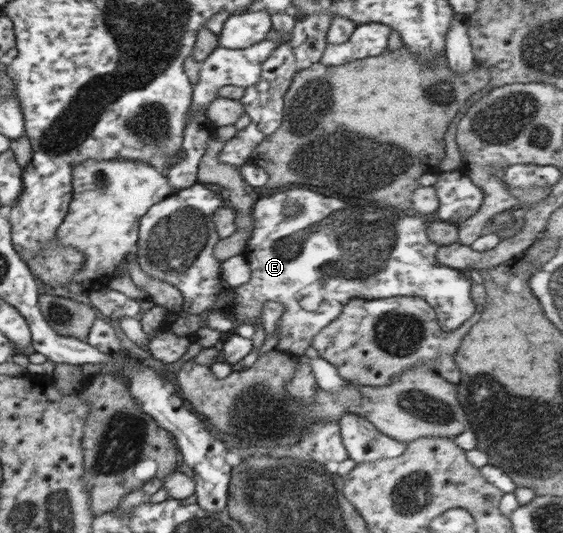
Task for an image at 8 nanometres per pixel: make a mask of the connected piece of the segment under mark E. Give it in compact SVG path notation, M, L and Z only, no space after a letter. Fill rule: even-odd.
M286 190L276 192L268 197L258 198L252 209L254 216L254 232L249 236L244 255L250 265L251 277L246 284L231 289L234 295L234 305L229 311L234 324L242 322L260 323L266 302L278 302L284 305L284 311L276 323L278 345L275 349L292 353L294 356L306 354L312 339L322 328L340 312L344 305L354 298L364 300L390 299L390 296L413 296L423 298L436 311L440 327L444 331L454 330L476 312L476 302L473 300L472 285L466 272L440 266L435 260L436 245L426 233L426 228L432 222L432 215L404 213L390 208L360 208L358 212L340 210L346 204L332 196L322 196L312 190ZM284 206L300 206L300 214L292 217L284 215Z

